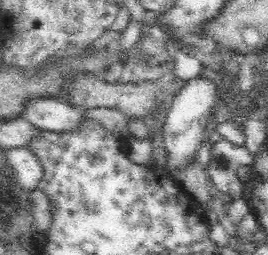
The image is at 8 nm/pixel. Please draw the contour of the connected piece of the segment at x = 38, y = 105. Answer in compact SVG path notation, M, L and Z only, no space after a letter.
M47 95L25 97L17 117L29 122L37 130L65 131L81 121L85 109L73 108L59 98Z

